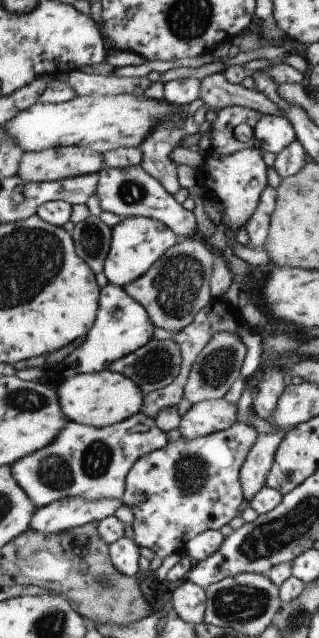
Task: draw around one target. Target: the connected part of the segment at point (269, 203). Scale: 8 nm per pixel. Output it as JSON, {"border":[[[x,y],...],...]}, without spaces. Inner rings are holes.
{"border":[[[266,187],[261,195],[261,200],[255,214],[250,218],[250,221],[245,225],[248,230],[251,240],[246,246],[251,248],[264,248],[268,239],[271,219],[274,210],[277,206],[277,188]]]}

